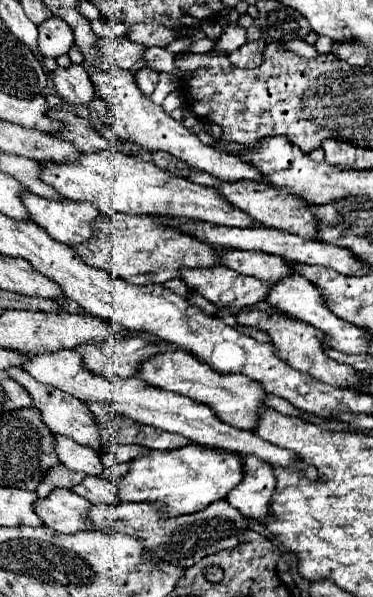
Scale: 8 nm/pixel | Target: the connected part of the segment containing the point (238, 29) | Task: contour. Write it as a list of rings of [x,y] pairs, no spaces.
[[[224,26],[220,42],[216,44],[214,50],[220,50],[220,52],[229,55],[234,50],[238,50],[244,42],[246,42],[246,30],[242,26]]]

